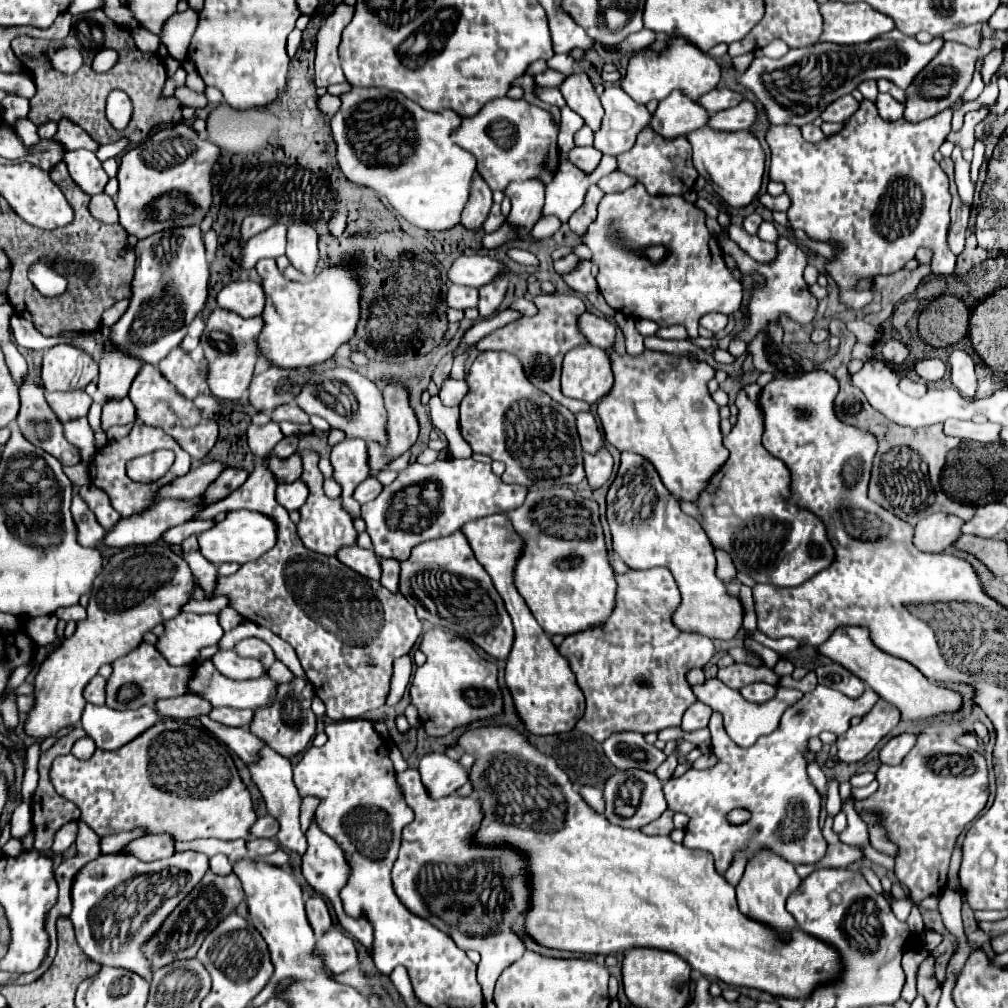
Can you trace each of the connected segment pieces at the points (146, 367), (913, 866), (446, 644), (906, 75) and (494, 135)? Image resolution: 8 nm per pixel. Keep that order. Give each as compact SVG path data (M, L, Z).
M150 363L142 365L136 379L132 381L128 397L136 407L136 419L140 419L144 425L164 429L192 455L192 459L202 461L214 447L214 443L218 439L218 423L208 417L202 417L200 409L190 399L180 395L174 389L174 385L168 383L166 377L154 365L150 365Z
M960 723L924 727L916 737L916 745L900 765L896 767L882 765L878 769L876 773L876 779L880 783L878 791L864 801L856 801L856 811L874 809L884 815L882 823L888 829L890 839L900 847L896 857L896 877L904 887L908 887L914 903L930 895L936 895L946 887L946 873L948 873L950 855L954 851L954 843L958 835L964 831L966 823L970 823L984 809L988 801L986 759L978 751L968 751L958 743L958 739L966 733L968 729L964 729Z
M434 627L424 633L420 651L424 651L428 659L414 673L410 697L418 707L420 721L428 735L444 737L458 727L502 715L504 697L498 685L498 667L482 659L470 641Z
M894 29L888 35L862 45L842 47L834 43L816 43L802 49L790 49L780 59L756 57L738 81L746 89L754 91L774 125L794 123L800 127L812 123L832 101L852 93L866 79L888 79L900 89L908 89L914 77L936 57L940 49L940 37L928 45L922 45L914 37L906 37Z
M502 97L500 105L490 107L490 111L486 107L482 107L482 111L478 111L478 115L470 117L470 119L462 119L462 125L458 131L454 131L452 139L454 143L458 143L458 147L470 151L476 161L478 161L478 173L482 175L482 179L488 183L488 187L492 191L504 191L510 181L526 181L526 179L536 179L544 185L548 185L560 165L558 159L558 131L560 127L554 123L552 115L536 105L526 103L524 99L510 99L510 97Z

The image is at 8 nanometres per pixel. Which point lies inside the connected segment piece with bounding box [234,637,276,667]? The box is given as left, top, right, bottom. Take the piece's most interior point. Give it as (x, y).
(255, 648)

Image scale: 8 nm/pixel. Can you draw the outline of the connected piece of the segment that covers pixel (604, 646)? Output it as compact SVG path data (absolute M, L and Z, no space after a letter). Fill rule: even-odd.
M666 567L628 571L616 575L618 595L616 609L606 627L596 627L594 631L580 631L578 635L568 635L558 651L568 659L570 669L586 697L584 717L576 723L576 729L588 733L592 739L602 743L614 731L638 731L638 733L658 733L666 727L678 727L686 707L696 701L690 683L686 681L686 671L694 667L704 667L714 655L714 645L710 639L698 633L680 631L672 623L672 615L680 605L680 591Z

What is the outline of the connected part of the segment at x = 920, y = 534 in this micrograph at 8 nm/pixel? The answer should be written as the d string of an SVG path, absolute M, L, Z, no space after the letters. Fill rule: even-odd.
M934 513L916 525L914 545L920 551L942 553L944 549L948 549L950 545L956 543L962 525L964 525L964 519L960 519L956 515Z

